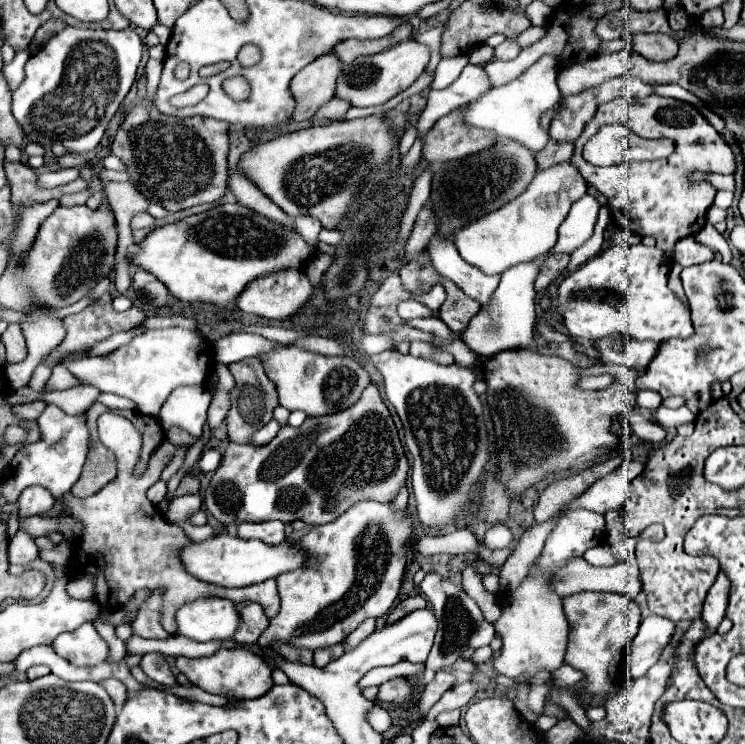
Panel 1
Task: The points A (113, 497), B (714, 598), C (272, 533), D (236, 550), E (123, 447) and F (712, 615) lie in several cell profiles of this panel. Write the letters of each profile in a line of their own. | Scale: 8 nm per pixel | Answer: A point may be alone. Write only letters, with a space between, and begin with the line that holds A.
A E
B F
C
D

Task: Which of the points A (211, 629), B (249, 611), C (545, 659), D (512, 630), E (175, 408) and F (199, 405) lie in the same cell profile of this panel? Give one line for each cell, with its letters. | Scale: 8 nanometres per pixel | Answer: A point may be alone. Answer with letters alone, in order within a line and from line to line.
A
B
C D
E F

